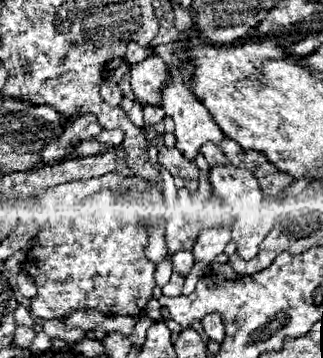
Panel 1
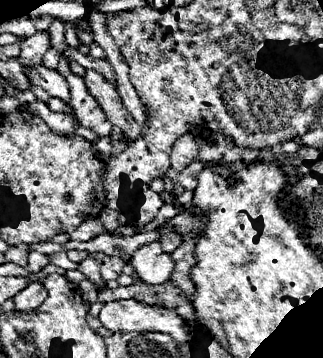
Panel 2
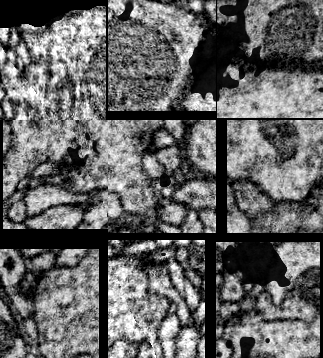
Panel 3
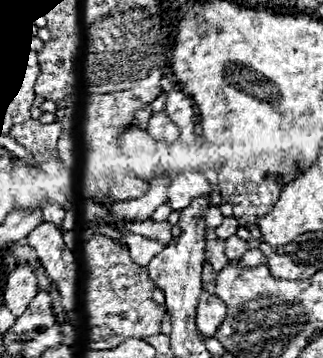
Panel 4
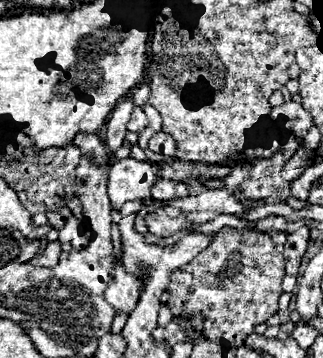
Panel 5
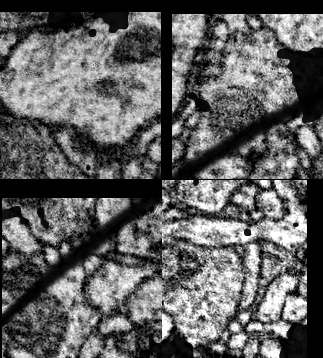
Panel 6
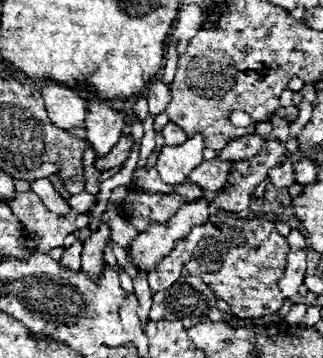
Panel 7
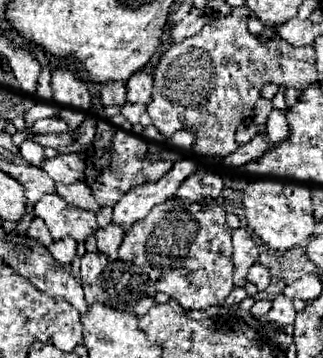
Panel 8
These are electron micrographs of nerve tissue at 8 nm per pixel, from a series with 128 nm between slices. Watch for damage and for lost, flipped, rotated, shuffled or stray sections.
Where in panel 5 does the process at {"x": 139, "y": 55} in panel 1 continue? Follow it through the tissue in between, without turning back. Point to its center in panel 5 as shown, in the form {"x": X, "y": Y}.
{"x": 117, "y": 126}

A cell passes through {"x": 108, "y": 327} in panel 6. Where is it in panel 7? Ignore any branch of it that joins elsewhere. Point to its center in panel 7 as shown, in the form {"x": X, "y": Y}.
{"x": 144, "y": 294}

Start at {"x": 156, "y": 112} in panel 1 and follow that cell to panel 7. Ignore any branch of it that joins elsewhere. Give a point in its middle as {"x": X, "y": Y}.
{"x": 159, "y": 96}

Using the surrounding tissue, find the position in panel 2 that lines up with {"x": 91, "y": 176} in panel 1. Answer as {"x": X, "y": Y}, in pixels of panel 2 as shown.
{"x": 113, "y": 129}

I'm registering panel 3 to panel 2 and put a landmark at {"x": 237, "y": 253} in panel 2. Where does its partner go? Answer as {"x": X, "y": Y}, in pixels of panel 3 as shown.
{"x": 273, "y": 149}

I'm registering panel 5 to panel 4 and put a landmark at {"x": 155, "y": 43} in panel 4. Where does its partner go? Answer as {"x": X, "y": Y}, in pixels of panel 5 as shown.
{"x": 151, "y": 47}

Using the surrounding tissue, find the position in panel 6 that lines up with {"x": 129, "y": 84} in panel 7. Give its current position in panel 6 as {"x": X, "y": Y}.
{"x": 134, "y": 123}

